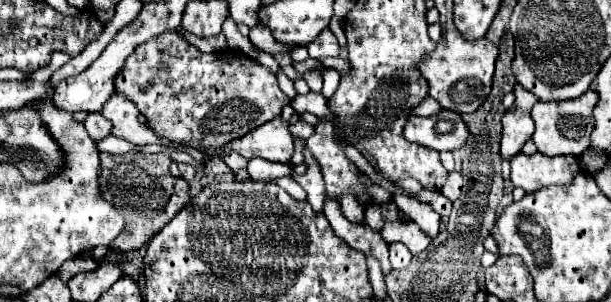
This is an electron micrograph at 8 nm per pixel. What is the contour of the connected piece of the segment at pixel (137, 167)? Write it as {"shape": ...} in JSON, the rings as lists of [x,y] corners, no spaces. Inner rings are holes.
{"shape":[[[125,153],[125,155],[101,155],[101,191],[103,197],[123,215],[125,229],[123,233],[113,241],[111,249],[119,251],[131,251],[139,249],[143,243],[151,241],[155,233],[159,233],[169,219],[189,203],[189,183],[185,179],[177,179],[171,175],[169,165],[173,159],[169,153]]]}

